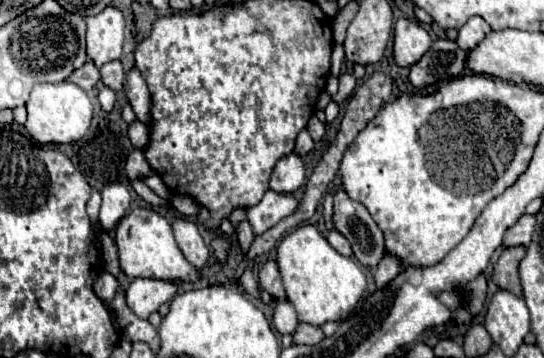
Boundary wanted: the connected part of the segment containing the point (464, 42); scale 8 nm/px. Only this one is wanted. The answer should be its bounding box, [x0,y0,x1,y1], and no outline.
[457,16,491,50]

